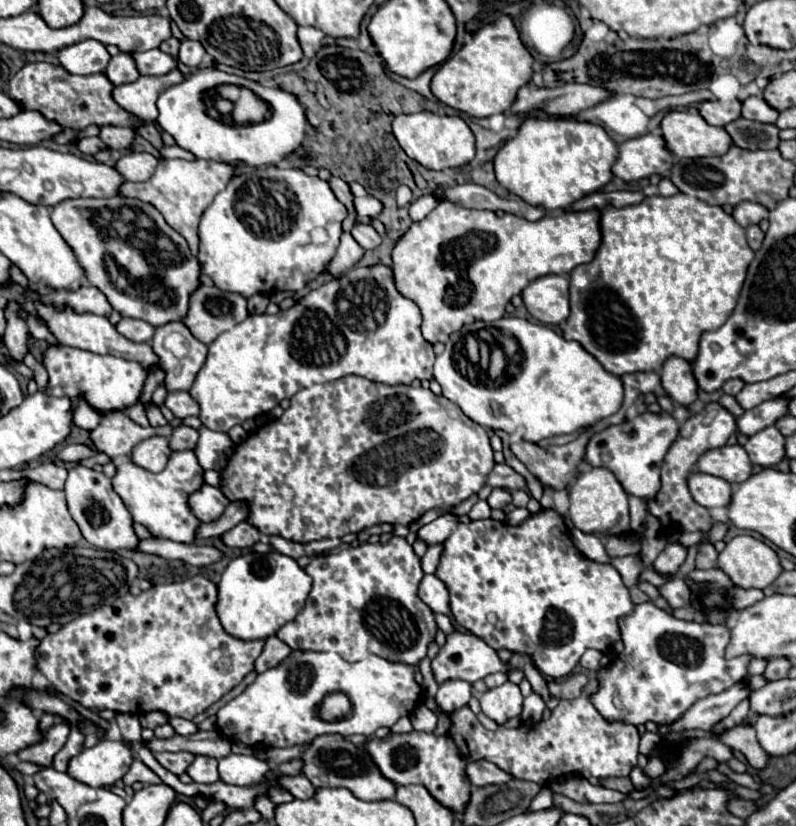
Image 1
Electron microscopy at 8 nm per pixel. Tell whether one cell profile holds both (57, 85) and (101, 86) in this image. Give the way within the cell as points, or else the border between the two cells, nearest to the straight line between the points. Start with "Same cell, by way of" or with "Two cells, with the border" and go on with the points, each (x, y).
Same cell, by way of (80, 97), (92, 86)

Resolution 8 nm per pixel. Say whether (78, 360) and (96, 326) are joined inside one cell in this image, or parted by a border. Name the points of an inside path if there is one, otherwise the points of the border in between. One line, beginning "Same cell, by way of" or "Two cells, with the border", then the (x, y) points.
Two cells, with the border (60, 345), (76, 347), (77, 349), (99, 355), (114, 355), (115, 357), (140, 363), (147, 370), (146, 384), (142, 388), (139, 397), (140, 401)

